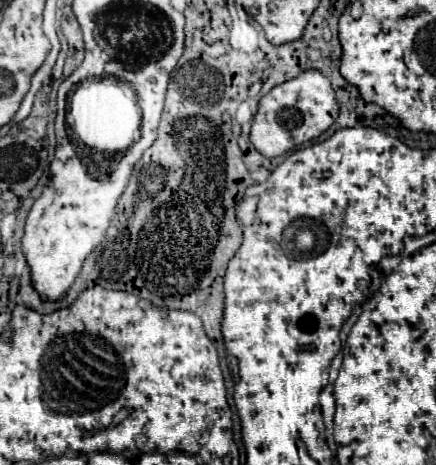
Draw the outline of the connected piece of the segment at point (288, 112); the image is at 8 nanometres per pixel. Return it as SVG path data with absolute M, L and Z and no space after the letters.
M306 69L298 77L270 89L254 115L250 141L264 157L278 157L286 151L320 137L338 117L338 101L330 81L318 69Z

